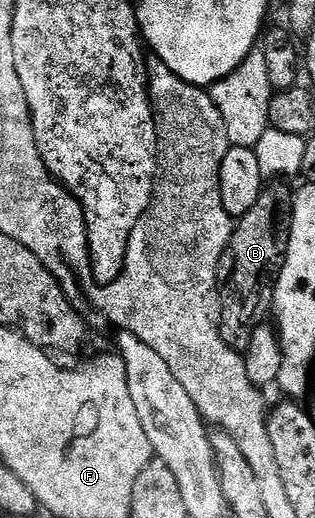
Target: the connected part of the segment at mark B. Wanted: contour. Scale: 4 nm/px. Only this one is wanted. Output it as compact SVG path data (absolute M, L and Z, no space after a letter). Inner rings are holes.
M272 181L264 186L262 193L258 197L258 201L254 201L254 209L250 209L250 213L246 213L236 224L230 237L230 241L226 245L226 249L222 253L222 261L218 265L218 273L216 274L216 290L220 292L220 336L222 341L226 341L226 345L230 345L238 352L245 352L250 345L250 337L254 337L254 329L261 326L265 322L264 314L269 314L272 307L272 296L276 286L276 277L280 273L280 267L284 263L284 255L288 251L288 228L292 221L292 204L294 202L293 188L287 187L287 182Z

